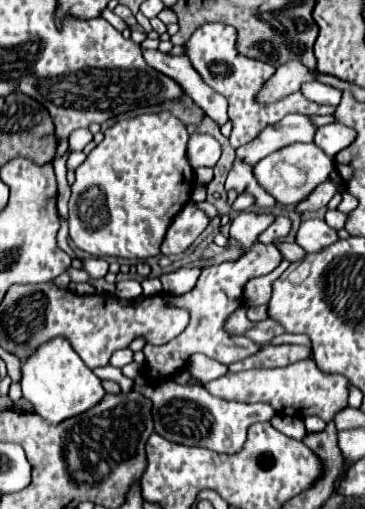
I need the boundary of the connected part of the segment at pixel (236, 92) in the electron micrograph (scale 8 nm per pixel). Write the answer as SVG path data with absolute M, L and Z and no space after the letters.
M206 23L202 25L186 43L186 55L190 57L194 69L202 75L206 85L210 85L216 93L224 95L228 99L228 117L232 119L232 133L230 133L230 145L236 149L248 141L252 141L262 127L278 123L288 113L302 113L302 115L332 115L336 107L330 105L316 105L314 101L304 99L302 93L294 93L288 97L288 105L272 103L270 107L262 107L254 101L256 97L256 83L244 83L244 67L256 67L256 59L248 59L244 55L238 55L234 47L236 31L230 25L224 23Z

